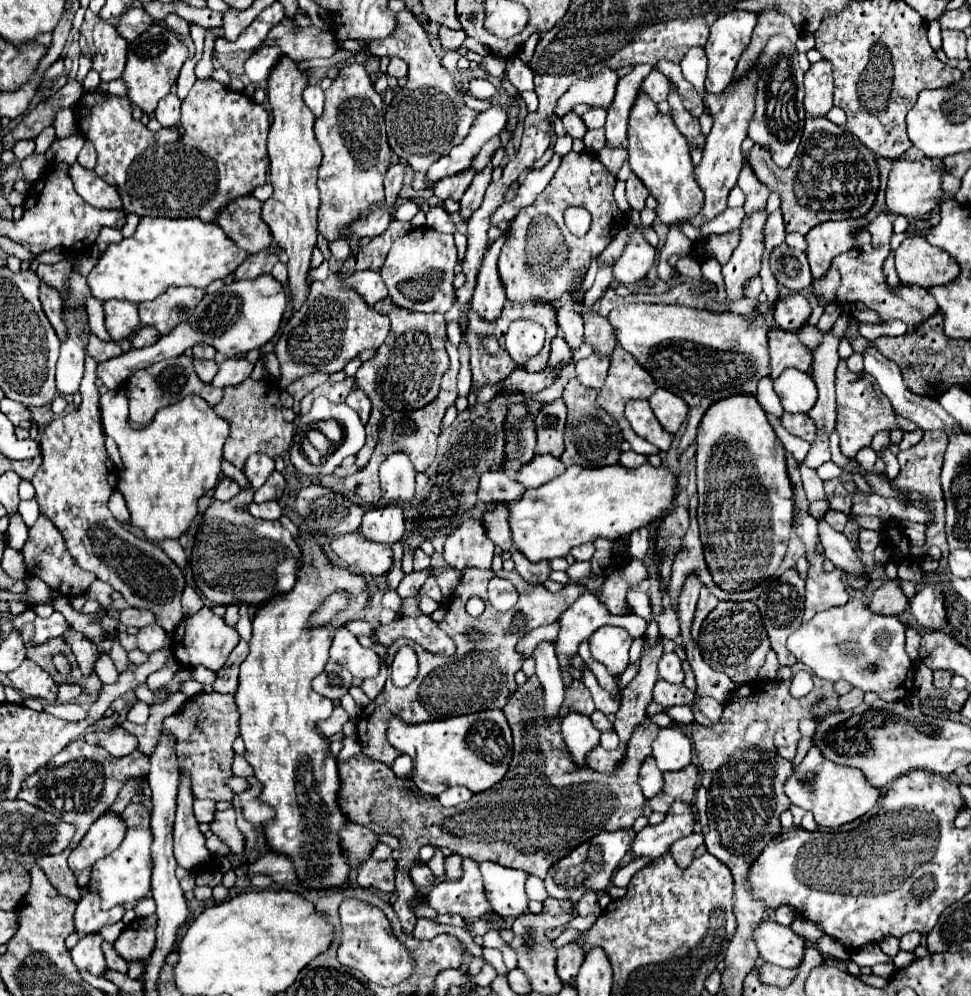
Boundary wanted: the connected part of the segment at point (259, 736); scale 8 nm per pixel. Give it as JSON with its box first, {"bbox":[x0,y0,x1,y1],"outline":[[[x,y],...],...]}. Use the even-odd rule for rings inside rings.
{"bbox":[235,529,369,889],"outline":[[[309,529],[299,531],[301,537],[301,571],[299,579],[295,581],[295,587],[287,593],[275,595],[269,601],[263,603],[263,607],[255,609],[253,615],[253,637],[249,641],[249,655],[241,663],[241,675],[239,675],[239,689],[235,693],[235,703],[239,707],[241,719],[239,719],[239,733],[245,741],[245,759],[255,769],[255,777],[263,783],[261,801],[269,803],[277,817],[269,823],[265,823],[265,837],[273,851],[289,855],[295,863],[295,871],[299,877],[299,883],[307,889],[335,889],[341,887],[347,881],[349,865],[345,855],[341,853],[339,845],[339,829],[347,823],[343,817],[339,803],[337,803],[337,791],[339,791],[339,775],[337,775],[337,760],[329,750],[330,741],[323,737],[317,729],[317,721],[323,717],[329,717],[333,711],[333,703],[317,695],[311,687],[313,677],[317,677],[325,663],[329,661],[329,647],[335,631],[343,627],[345,623],[357,619],[357,615],[367,607],[369,603],[369,583],[363,575],[351,573],[347,569],[339,569],[331,563],[327,553],[313,541],[313,535]],[[333,593],[345,593],[349,595],[349,605],[335,615],[331,621],[311,627],[309,617],[321,607],[321,603],[333,595]]]}

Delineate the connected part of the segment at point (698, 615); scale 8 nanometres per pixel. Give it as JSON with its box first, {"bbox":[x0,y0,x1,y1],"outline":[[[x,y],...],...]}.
{"bbox":[691,587,717,639],"outline":[[[705,587],[701,589],[701,595],[699,595],[699,601],[697,601],[697,611],[695,611],[695,619],[693,619],[693,627],[691,627],[691,633],[693,633],[693,639],[697,639],[699,635],[699,627],[705,619],[705,615],[709,615],[709,611],[717,605],[717,597],[713,597]]]}

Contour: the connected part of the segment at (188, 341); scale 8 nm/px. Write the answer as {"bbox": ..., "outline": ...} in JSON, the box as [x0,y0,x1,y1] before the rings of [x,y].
{"bbox":[97,275,287,389],"outline":[[[261,275],[257,279],[223,285],[221,293],[205,295],[205,299],[201,299],[199,305],[195,307],[191,319],[183,321],[171,333],[163,335],[155,345],[143,347],[143,349],[131,349],[119,357],[99,363],[97,377],[103,381],[107,389],[117,389],[127,379],[127,375],[143,367],[149,367],[151,363],[157,363],[175,355],[183,355],[187,349],[193,349],[195,345],[211,345],[225,357],[245,355],[251,349],[259,349],[261,345],[273,339],[273,335],[281,325],[285,307],[287,307],[285,287],[279,281],[275,281],[273,275]]]}

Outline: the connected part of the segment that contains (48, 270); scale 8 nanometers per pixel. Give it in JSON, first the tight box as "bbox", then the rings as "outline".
{"bbox":[37,259,71,297],"outline":[[[63,259],[63,261],[55,263],[55,265],[41,263],[37,267],[37,275],[39,275],[39,279],[45,285],[57,289],[61,293],[61,297],[65,297],[65,287],[67,287],[67,281],[65,279],[71,275],[71,263],[67,259]]]}

